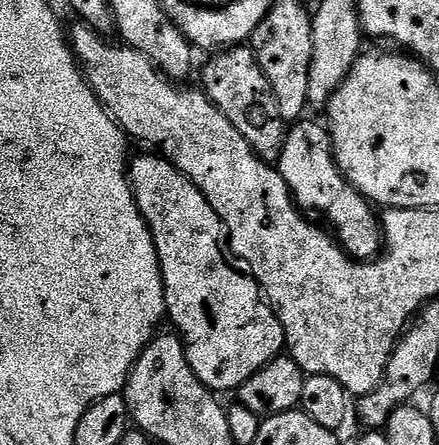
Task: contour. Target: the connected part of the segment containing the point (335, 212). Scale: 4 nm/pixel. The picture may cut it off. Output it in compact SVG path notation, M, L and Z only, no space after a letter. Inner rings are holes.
M309 119L296 121L285 133L279 161L281 176L287 182L289 191L293 193L294 200L306 213L325 212L324 223L331 229L337 243L354 260L372 261L383 248L379 216L373 213L374 205L366 200L337 168L330 133L325 133L315 121Z

